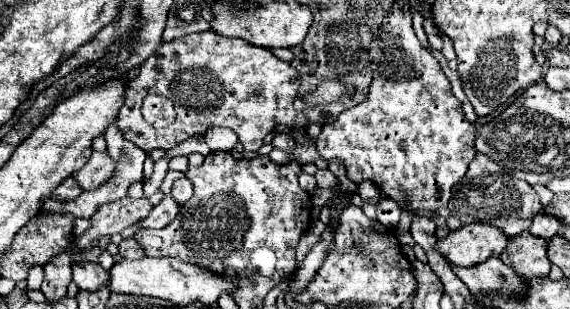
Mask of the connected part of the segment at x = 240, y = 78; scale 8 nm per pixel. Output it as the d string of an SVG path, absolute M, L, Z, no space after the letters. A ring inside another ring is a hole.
M214 31L192 33L182 39L162 43L140 65L138 73L128 79L124 105L118 111L118 127L126 135L128 141L136 143L146 153L150 153L154 149L164 149L164 151L172 149L188 137L206 135L206 131L210 127L228 127L228 129L236 131L236 135L246 151L258 151L264 145L264 137L278 125L286 125L286 127L306 127L308 125L308 117L302 111L296 111L292 107L292 101L296 99L298 89L300 89L300 73L290 63L278 59L272 51L258 49L256 45L250 45L240 39L222 37ZM148 93L160 93L164 97L170 97L176 107L184 107L184 109L176 111L174 125L170 125L168 129L154 129L152 125L144 123L140 107Z

